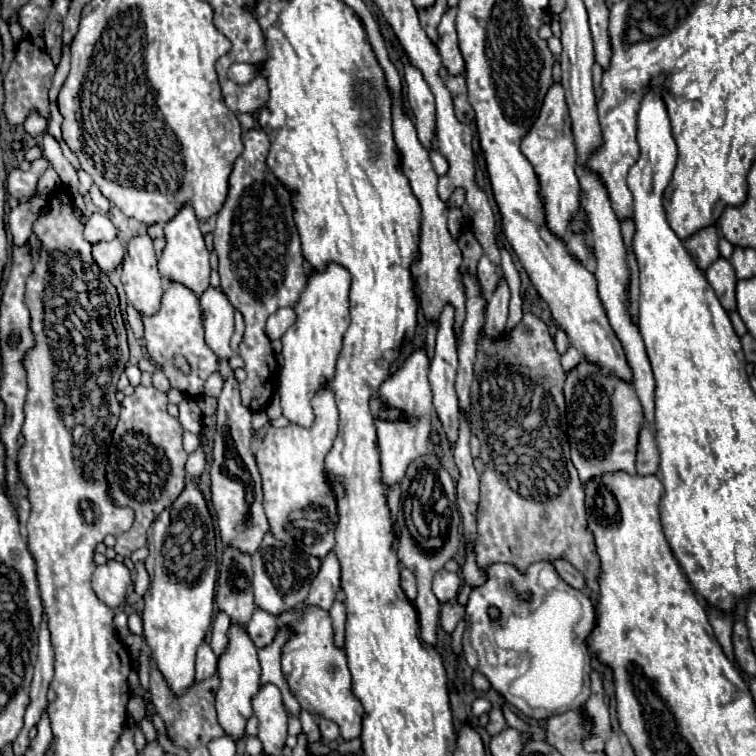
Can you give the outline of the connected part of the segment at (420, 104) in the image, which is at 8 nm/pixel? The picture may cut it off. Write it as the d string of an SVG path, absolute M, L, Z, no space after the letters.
M400 50L400 62L404 68L404 80L406 80L406 98L410 104L410 110L414 114L414 124L418 130L420 142L430 150L434 142L434 132L436 132L436 110L434 110L434 96L424 84L424 76L412 68L412 62L408 60L408 54Z

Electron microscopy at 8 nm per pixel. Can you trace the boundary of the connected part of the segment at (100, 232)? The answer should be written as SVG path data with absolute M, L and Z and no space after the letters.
M94 212L84 226L84 238L90 244L96 244L100 240L114 240L116 238L116 228L110 222L110 218L104 212Z

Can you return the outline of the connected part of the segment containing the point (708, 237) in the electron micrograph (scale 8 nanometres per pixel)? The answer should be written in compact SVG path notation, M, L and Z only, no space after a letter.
M714 224L700 228L696 234L684 240L684 246L692 254L694 262L700 270L706 270L720 254L718 254L718 230Z

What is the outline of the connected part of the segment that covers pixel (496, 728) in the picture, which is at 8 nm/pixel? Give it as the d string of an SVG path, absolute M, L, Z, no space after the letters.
M490 710L490 718L488 718L488 724L486 724L486 732L490 736L496 736L500 730L506 728L506 718L502 714L502 710Z

